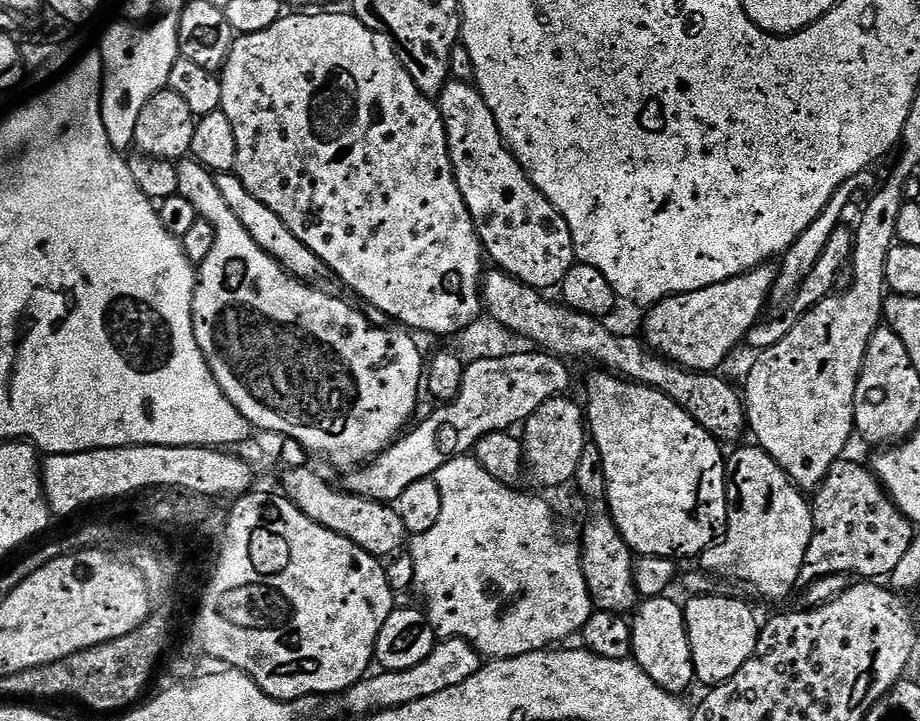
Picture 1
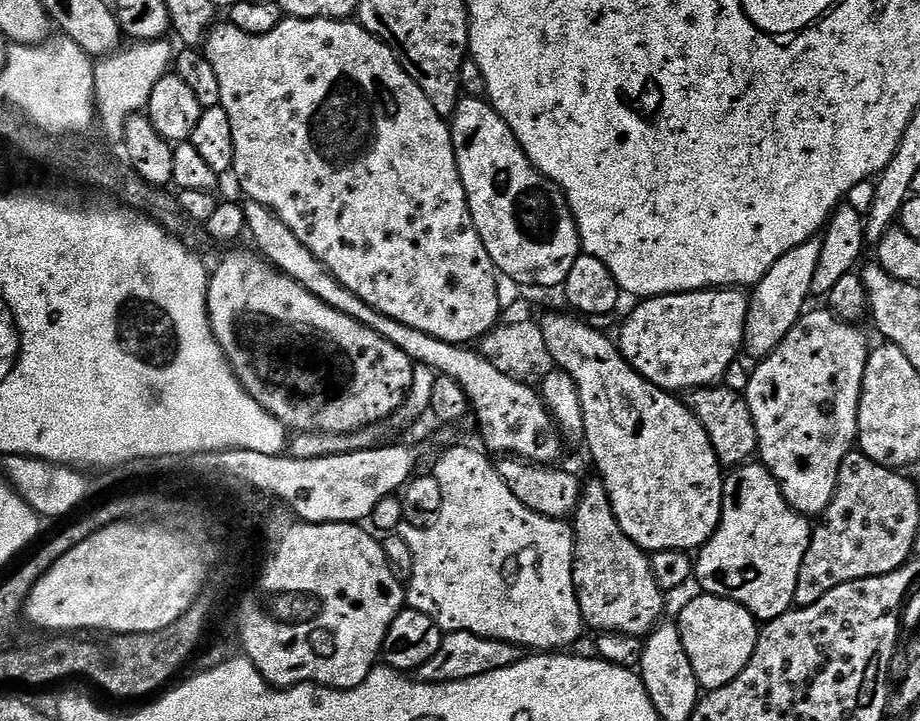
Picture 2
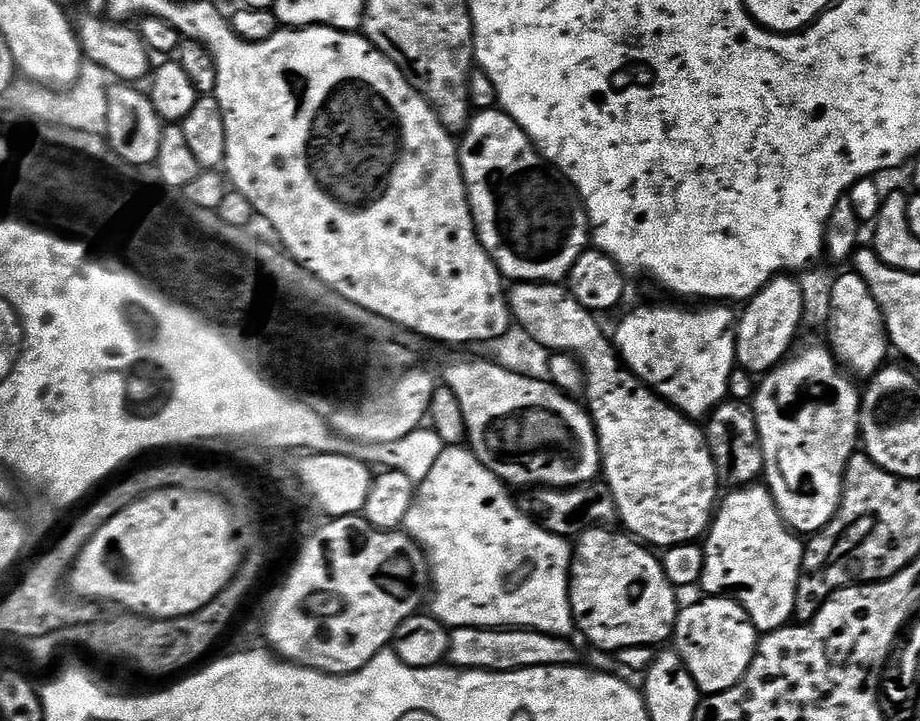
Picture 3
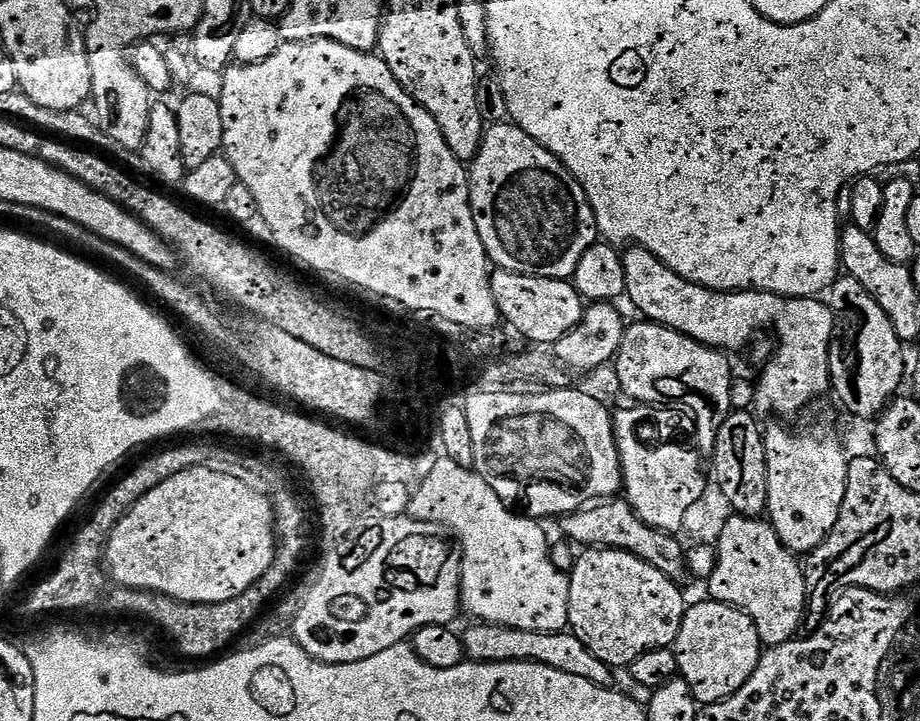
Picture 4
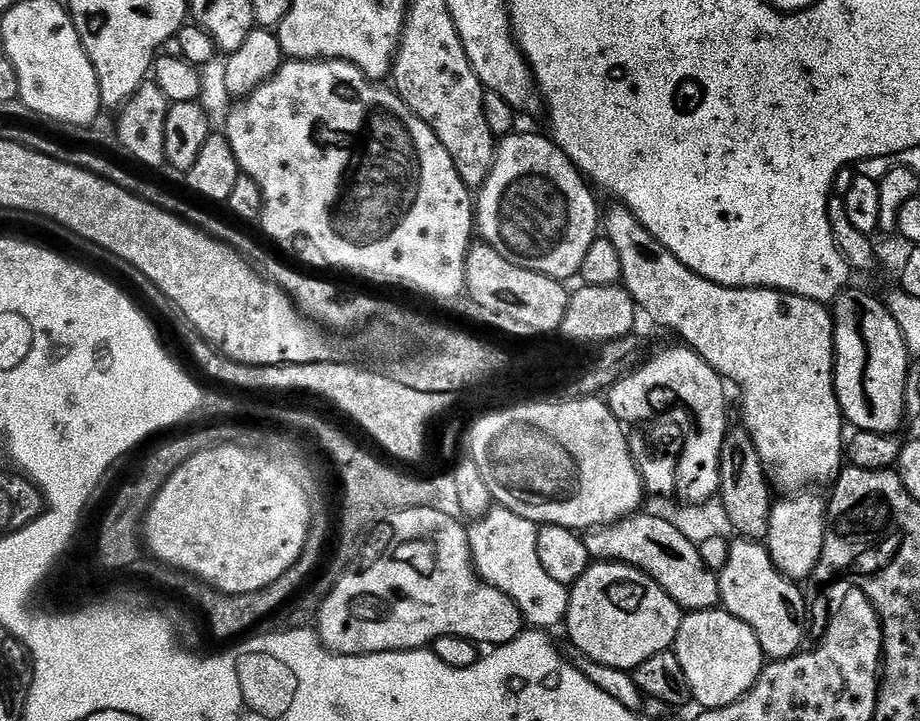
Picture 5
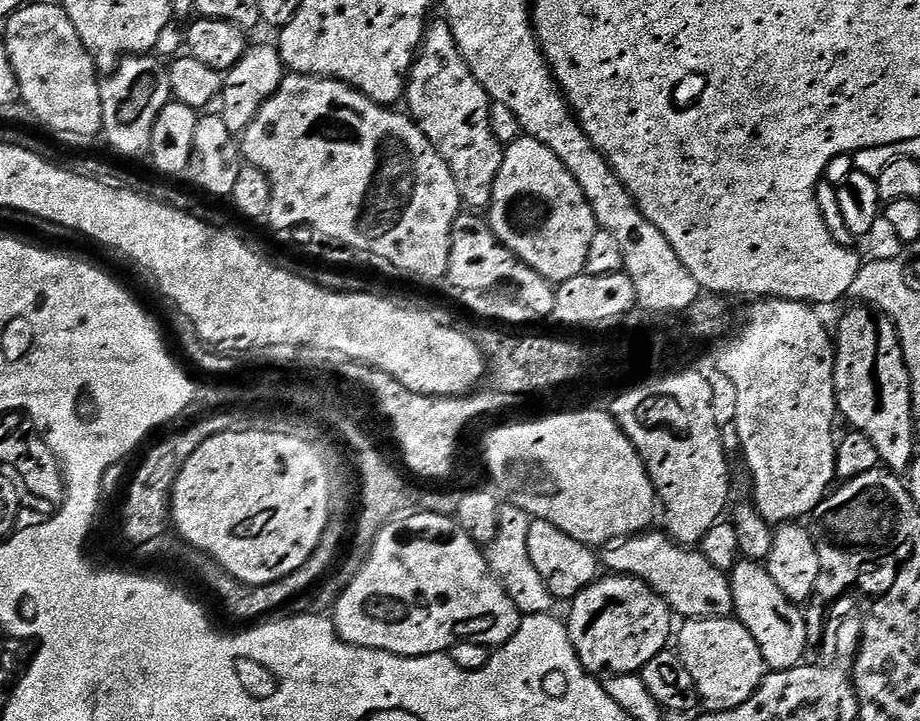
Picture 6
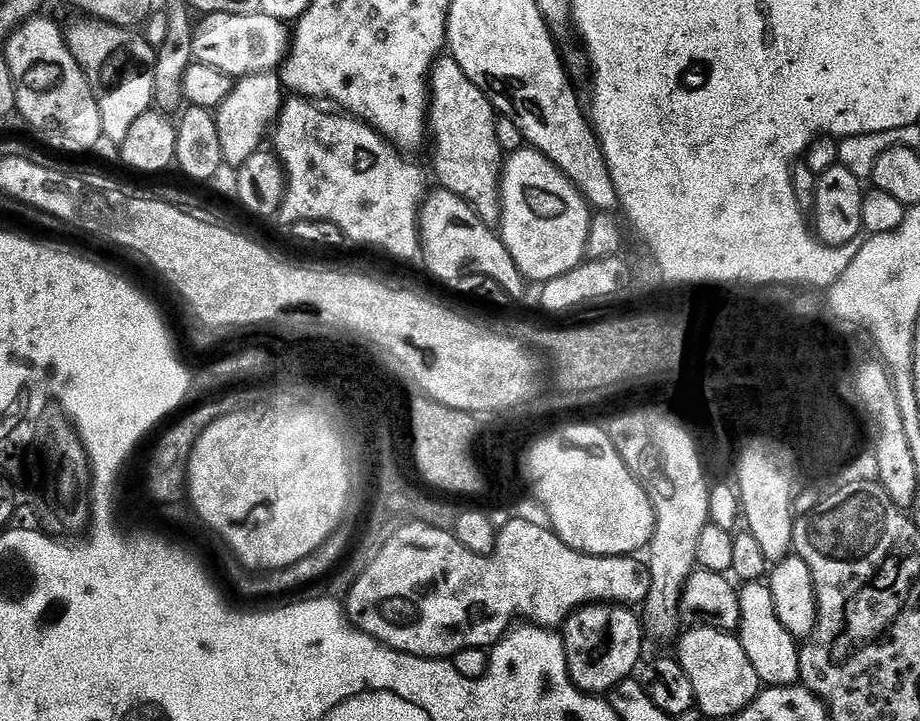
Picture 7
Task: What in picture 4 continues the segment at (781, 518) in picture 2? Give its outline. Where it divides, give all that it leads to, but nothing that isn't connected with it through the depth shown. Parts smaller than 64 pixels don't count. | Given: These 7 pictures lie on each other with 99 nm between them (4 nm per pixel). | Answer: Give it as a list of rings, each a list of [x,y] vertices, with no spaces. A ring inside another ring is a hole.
[[[734,514],[726,523],[715,548],[717,564],[712,576],[706,580],[707,595],[711,599],[719,600],[721,604],[730,604],[745,612],[758,630],[761,645],[771,646],[793,639],[801,631],[799,628],[804,620],[804,603],[810,596],[810,589],[804,584],[804,568],[801,561],[799,564],[796,561],[799,559],[780,541],[771,523],[764,518]]]

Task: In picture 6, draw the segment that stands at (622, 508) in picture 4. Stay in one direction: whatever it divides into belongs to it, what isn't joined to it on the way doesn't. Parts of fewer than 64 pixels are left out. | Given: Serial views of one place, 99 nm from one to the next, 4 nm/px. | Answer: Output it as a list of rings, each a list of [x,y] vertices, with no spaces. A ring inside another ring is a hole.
[[[652,531],[627,537],[605,547],[599,553],[599,563],[603,567],[605,564],[609,573],[643,580],[677,617],[684,616],[685,621],[729,619],[734,612],[729,573],[712,565],[700,550],[677,544],[667,531]]]

